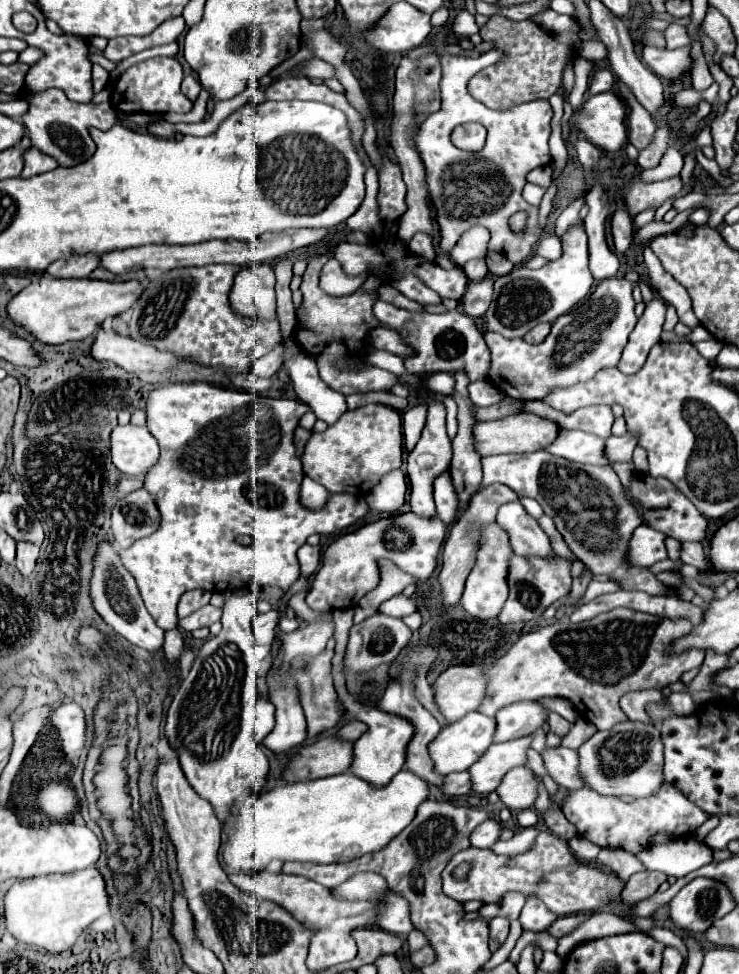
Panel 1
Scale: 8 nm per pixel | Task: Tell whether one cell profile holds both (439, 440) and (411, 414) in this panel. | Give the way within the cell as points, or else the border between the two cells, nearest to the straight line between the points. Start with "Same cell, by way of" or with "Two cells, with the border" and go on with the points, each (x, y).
Two cells, with the border (409, 451), (415, 448), (415, 445), (419, 442), (423, 429), (425, 428), (426, 418), (428, 415), (428, 407), (425, 402)

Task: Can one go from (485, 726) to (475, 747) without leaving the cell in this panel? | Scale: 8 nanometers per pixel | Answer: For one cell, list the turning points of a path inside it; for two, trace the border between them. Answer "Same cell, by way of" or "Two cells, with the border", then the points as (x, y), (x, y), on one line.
Same cell, by way of (485, 736)

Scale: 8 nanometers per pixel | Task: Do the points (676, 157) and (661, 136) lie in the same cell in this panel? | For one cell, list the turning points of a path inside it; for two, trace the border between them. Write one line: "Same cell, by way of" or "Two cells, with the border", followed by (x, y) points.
Two cells, with the border (642, 170), (654, 169), (655, 167), (658, 167), (668, 147)

